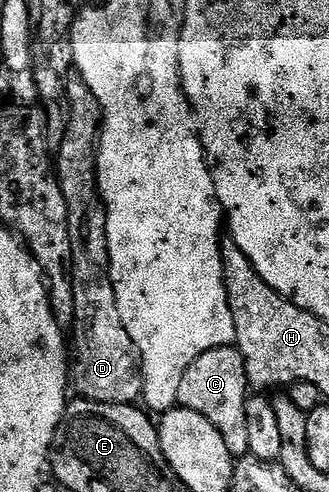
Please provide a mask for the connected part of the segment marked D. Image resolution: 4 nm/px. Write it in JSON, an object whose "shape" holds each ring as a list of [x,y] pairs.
{"shape":[[[80,77],[70,78],[66,85],[65,99],[70,109],[71,121],[68,122],[67,133],[63,139],[63,145],[55,155],[55,170],[57,172],[57,180],[63,189],[63,201],[67,201],[67,221],[69,222],[69,232],[71,233],[71,257],[73,258],[73,288],[75,289],[75,317],[71,328],[71,339],[77,342],[77,351],[75,347],[75,362],[71,367],[71,387],[80,398],[90,399],[96,403],[106,403],[107,405],[133,405],[142,398],[145,390],[145,379],[141,375],[141,353],[137,350],[135,341],[131,341],[131,333],[127,333],[127,329],[123,325],[123,317],[119,317],[119,305],[115,301],[115,285],[111,281],[111,273],[109,272],[109,246],[107,245],[107,213],[105,207],[101,203],[101,194],[99,193],[99,185],[97,184],[97,140],[101,133],[101,125],[103,122],[103,112],[99,101],[95,97],[95,93],[91,93],[91,89],[85,84],[84,79]]]}

